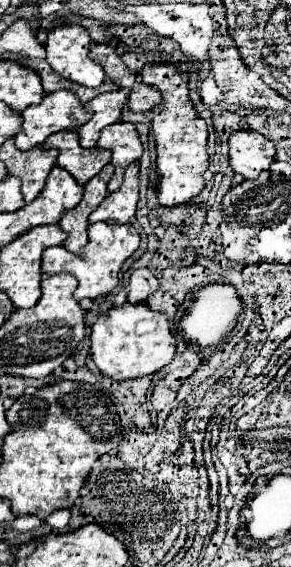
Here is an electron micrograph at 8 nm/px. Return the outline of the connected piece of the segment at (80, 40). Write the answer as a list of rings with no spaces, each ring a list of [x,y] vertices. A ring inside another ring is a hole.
[[[66,24],[66,26],[58,26],[58,28],[48,32],[48,40],[46,40],[46,60],[48,60],[48,64],[62,78],[68,78],[68,80],[78,82],[78,84],[88,86],[88,88],[98,88],[104,82],[106,74],[104,74],[100,64],[90,60],[88,52],[90,52],[90,36],[88,36],[84,26],[80,26],[80,24]]]

